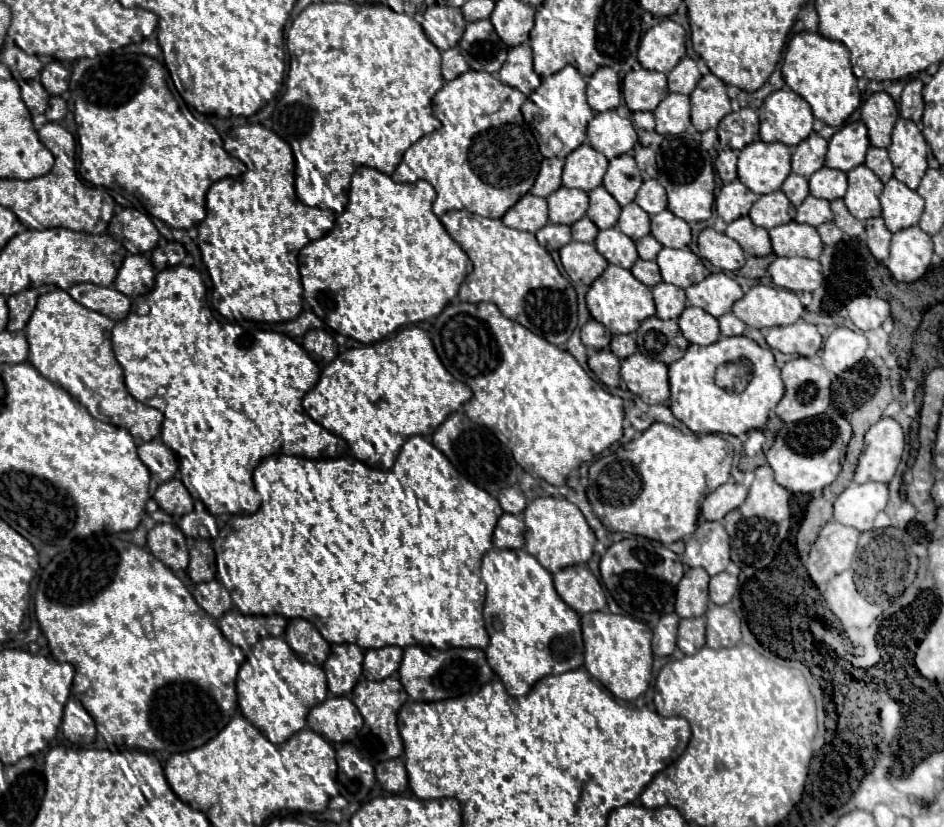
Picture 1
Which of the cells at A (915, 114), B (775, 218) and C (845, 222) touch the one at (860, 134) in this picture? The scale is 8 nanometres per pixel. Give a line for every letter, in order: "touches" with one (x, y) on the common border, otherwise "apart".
A: apart
B: apart
C: apart

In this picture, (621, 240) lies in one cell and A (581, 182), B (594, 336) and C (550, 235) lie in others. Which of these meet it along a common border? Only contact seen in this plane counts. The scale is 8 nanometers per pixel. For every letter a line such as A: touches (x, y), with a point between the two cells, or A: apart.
A: apart
B: apart
C: apart

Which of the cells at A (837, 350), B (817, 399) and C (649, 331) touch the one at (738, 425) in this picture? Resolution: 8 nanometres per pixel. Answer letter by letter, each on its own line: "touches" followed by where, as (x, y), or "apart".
A: apart
B: touches (784, 388)
C: touches (681, 357)

